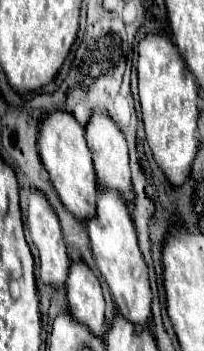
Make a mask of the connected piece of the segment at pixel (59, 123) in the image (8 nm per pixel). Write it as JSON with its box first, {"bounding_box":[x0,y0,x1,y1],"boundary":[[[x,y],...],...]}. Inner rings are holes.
{"bounding_box":[37,109,97,219],"boundary":[[[57,109],[49,113],[39,127],[39,139],[37,139],[39,155],[45,165],[45,169],[51,175],[51,183],[55,191],[59,193],[63,205],[71,209],[71,213],[77,219],[91,219],[95,213],[95,195],[97,195],[97,177],[91,163],[91,153],[85,143],[85,129],[79,125],[79,121],[69,115],[65,109]]]}

